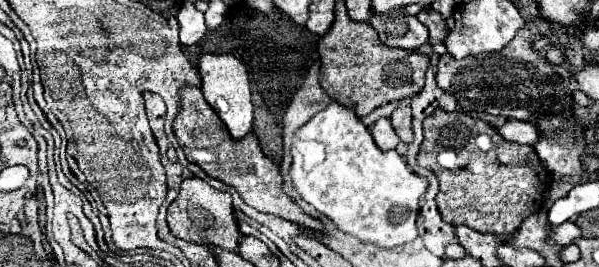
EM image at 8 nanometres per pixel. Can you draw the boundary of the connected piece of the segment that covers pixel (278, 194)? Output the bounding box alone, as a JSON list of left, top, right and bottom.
[174,85,322,231]

